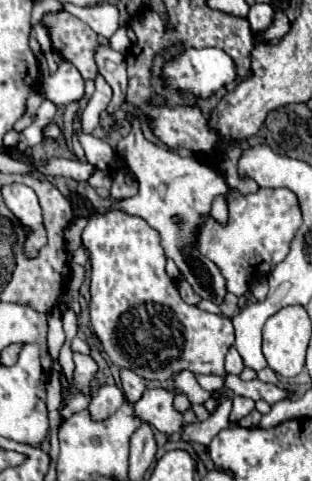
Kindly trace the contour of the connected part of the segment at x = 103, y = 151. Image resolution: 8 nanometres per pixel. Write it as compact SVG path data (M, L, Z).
M77 114L73 116L73 134L75 134L77 140L81 142L87 160L89 160L95 168L99 168L99 170L109 168L109 160L113 158L115 152L111 150L111 146L109 146L107 142L101 142L101 140L97 140L95 136L85 134L85 132L81 130L81 116L77 116Z

